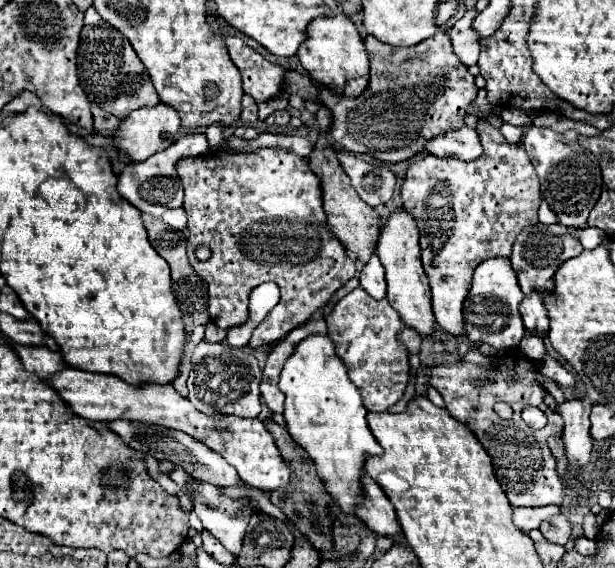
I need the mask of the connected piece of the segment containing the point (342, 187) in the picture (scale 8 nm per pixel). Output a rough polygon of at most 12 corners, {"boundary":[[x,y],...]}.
{"boundary":[[334,146],[314,148],[330,232],[362,262],[380,214],[352,188]]}

